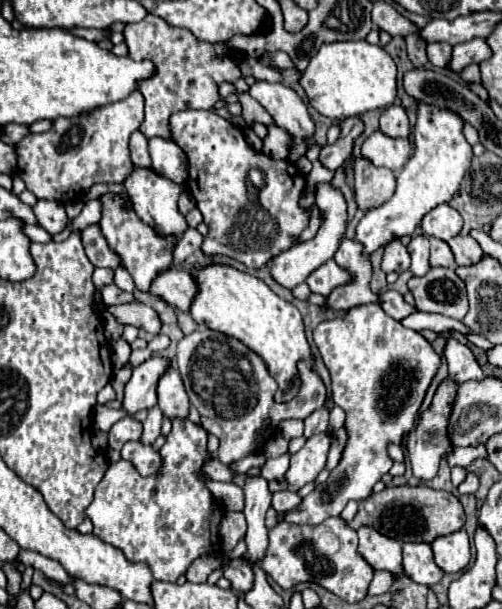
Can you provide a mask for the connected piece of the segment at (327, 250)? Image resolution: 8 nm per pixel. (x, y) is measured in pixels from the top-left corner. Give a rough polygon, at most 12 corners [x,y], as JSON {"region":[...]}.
{"region":[[331,185],[315,203],[325,221],[311,241],[273,257],[269,273],[297,287],[335,255],[345,235],[347,205]]}

